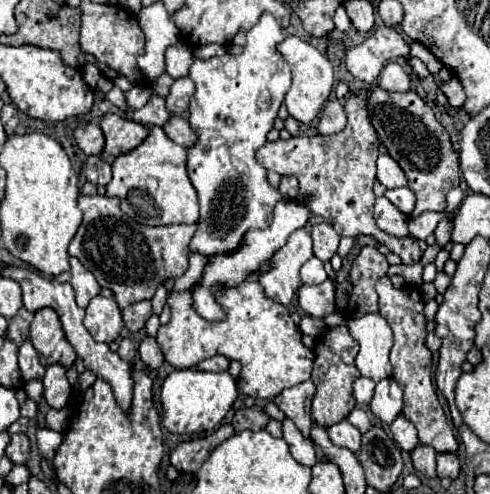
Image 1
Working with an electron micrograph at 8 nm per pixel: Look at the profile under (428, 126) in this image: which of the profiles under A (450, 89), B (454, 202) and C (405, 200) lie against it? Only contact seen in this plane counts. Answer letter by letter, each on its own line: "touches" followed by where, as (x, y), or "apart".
A: apart
B: touches (447, 193)
C: touches (415, 198)

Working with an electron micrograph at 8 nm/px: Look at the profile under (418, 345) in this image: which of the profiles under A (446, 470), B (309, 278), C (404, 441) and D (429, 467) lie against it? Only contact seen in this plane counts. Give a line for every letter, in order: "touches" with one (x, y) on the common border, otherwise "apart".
A: touches (447, 452)
B: apart
C: touches (413, 424)
D: touches (429, 445)

